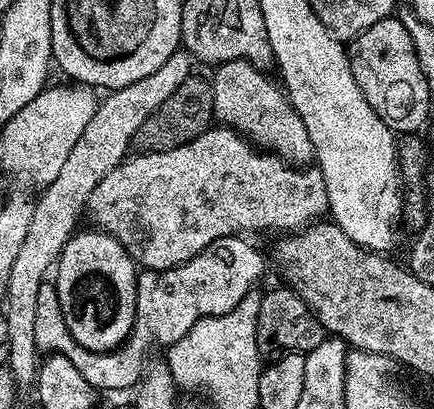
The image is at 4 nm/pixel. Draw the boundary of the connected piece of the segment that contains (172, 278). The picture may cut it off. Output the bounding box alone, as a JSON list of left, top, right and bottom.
[34,235,264,393]

